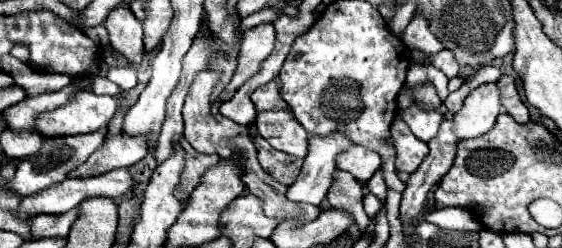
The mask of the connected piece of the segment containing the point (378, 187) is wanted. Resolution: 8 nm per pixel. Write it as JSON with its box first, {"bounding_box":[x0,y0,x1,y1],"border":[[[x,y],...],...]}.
{"bounding_box":[367,168,387,204],"border":[[[381,168],[373,174],[373,178],[367,182],[367,188],[371,194],[375,194],[379,198],[379,202],[383,204],[385,202],[385,192],[387,192],[387,184],[383,180],[383,174],[381,174]]]}

